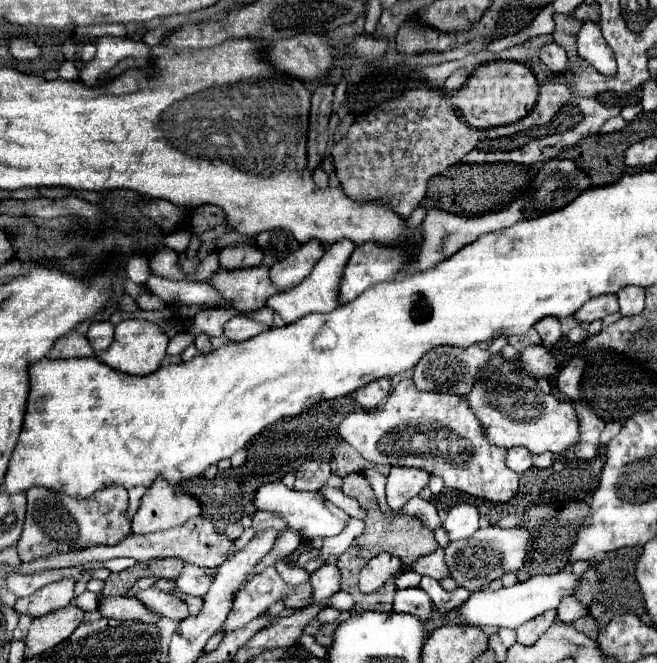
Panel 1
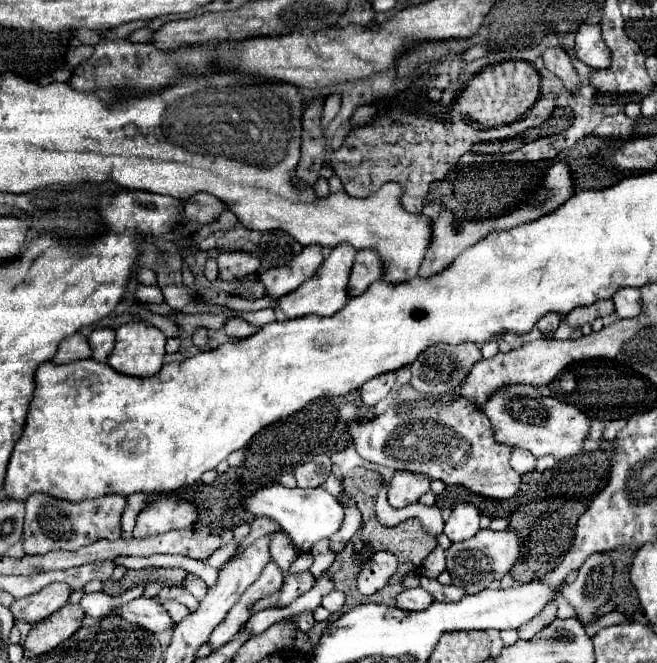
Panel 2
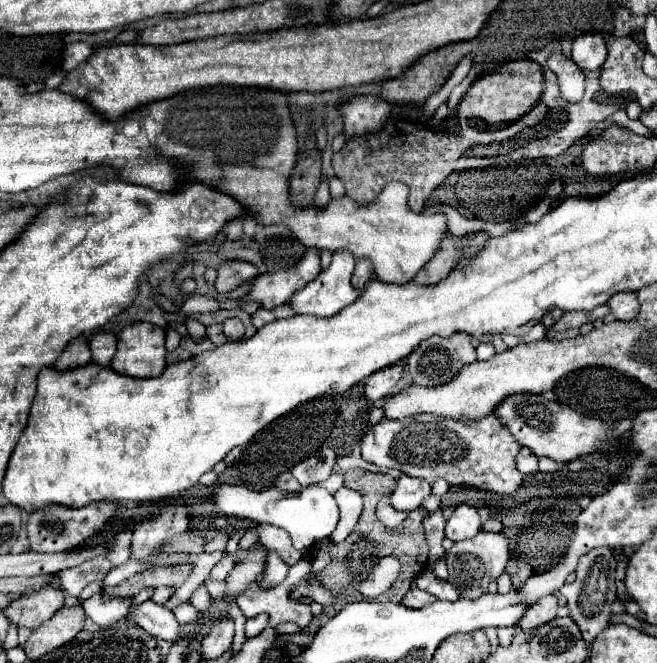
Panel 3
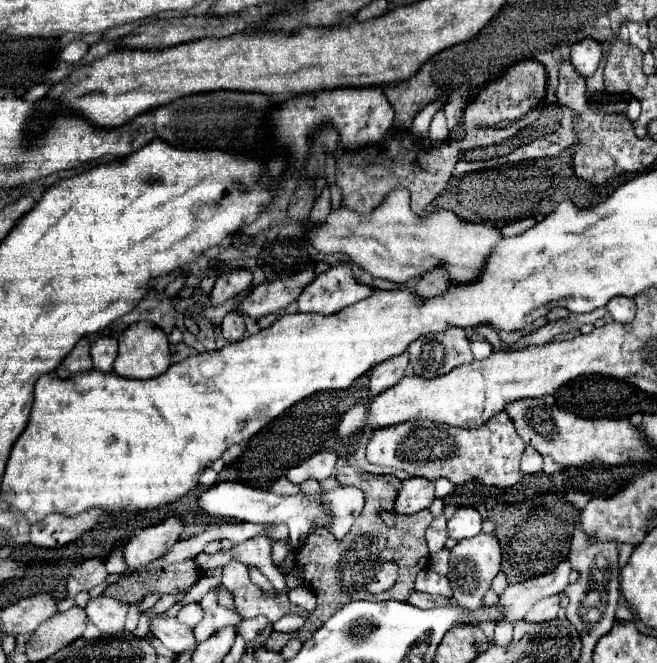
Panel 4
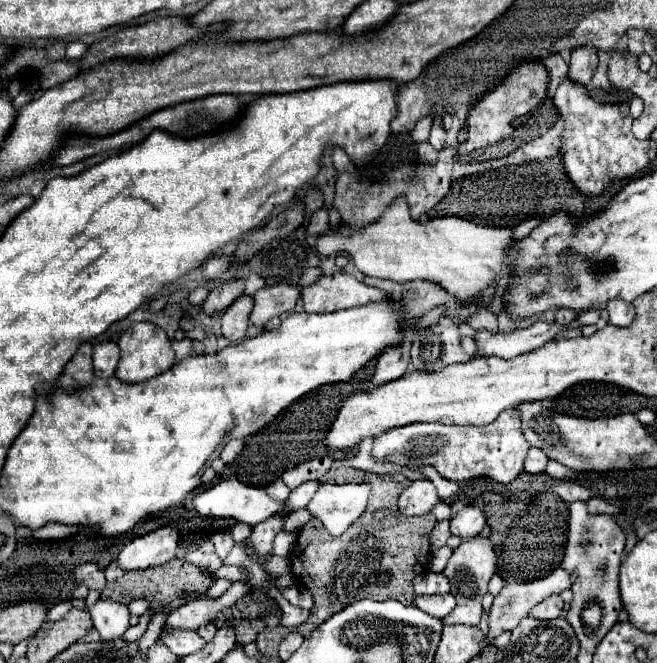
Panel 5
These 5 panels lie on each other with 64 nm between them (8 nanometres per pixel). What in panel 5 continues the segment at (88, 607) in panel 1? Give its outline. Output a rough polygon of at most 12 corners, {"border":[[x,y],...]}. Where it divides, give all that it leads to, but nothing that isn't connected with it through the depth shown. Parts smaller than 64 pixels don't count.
{"border":[[98,600],[90,610],[102,640],[128,630],[128,608]]}

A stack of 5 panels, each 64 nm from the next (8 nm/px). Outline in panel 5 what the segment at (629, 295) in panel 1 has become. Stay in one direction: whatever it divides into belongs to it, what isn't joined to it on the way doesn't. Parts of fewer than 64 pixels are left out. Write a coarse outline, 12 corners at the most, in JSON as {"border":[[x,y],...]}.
{"border":[[622,300],[606,304],[610,324],[626,328],[634,320],[634,306]]}

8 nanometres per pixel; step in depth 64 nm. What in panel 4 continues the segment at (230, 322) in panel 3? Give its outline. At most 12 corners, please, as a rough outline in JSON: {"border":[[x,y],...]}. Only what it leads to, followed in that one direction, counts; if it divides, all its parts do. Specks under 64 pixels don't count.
{"border":[[230,310],[220,332],[228,342],[244,338],[246,324],[240,310]]}

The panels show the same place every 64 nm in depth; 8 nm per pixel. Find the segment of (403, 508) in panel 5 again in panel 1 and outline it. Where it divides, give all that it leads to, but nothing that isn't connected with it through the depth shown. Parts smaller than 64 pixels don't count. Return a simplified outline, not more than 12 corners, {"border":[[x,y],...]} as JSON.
{"border":[[392,468],[386,498],[400,510],[428,486],[420,468]]}

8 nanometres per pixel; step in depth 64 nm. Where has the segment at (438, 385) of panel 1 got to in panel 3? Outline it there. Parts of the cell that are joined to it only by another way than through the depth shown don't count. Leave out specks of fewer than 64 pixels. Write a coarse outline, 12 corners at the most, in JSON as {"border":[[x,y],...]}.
{"border":[[456,332],[432,336],[408,356],[414,384],[444,384],[476,360]]}

